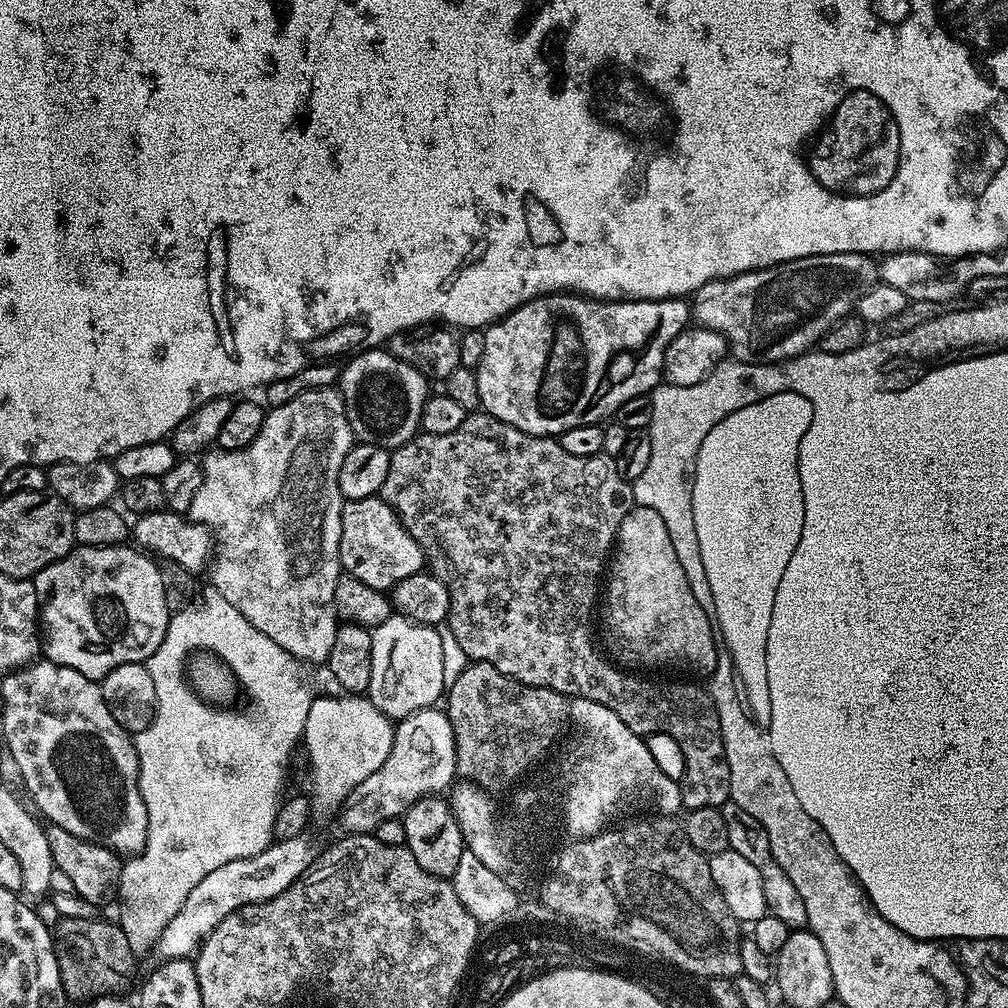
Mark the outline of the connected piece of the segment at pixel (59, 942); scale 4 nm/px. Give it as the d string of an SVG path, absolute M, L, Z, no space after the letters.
M63 917L54 932L54 947L64 995L71 999L73 996L76 1000L115 993L116 987L127 978L134 959L123 927L99 918Z

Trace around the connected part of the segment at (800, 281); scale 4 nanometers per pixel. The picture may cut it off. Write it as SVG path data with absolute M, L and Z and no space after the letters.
M862 252L842 254L814 254L806 258L794 258L769 268L753 272L740 272L725 280L711 280L694 293L694 316L701 325L720 332L730 345L731 355L742 364L775 364L777 360L789 360L791 356L809 351L819 341L821 334L850 312L848 284L856 284L868 272L873 257Z

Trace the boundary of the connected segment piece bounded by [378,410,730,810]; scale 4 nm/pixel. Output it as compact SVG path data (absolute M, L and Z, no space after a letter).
M477 410L465 415L462 426L458 426L458 430L450 434L430 434L429 432L417 434L395 449L392 452L386 482L382 482L378 495L394 509L396 515L404 523L404 529L420 543L426 553L426 560L431 571L446 586L450 594L450 610L446 622L450 630L454 630L454 638L458 638L458 646L466 650L469 661L489 664L518 682L539 688L549 688L555 692L561 692L566 698L602 702L602 706L610 706L610 710L614 710L614 714L618 714L622 722L633 726L648 724L642 728L645 737L655 732L670 734L670 738L674 738L674 742L682 746L684 778L680 784L681 805L688 810L694 808L723 809L724 805L729 803L730 795L727 791L729 769L724 759L720 729L716 728L718 717L716 713L712 713L712 707L705 696L683 685L645 684L636 679L631 671L621 671L603 651L600 653L596 649L596 644L592 641L592 611L596 608L596 595L599 592L601 595L602 592L602 577L605 575L610 553L616 543L616 531L620 529L622 518L626 518L626 514L634 506L631 483L624 480L622 474L618 474L618 466L613 457L601 454L578 458L578 454L566 454L566 450L562 450L559 439L550 436L531 436L494 418L486 411Z

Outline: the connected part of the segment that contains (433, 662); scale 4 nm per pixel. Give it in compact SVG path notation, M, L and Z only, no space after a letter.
M394 614L382 622L382 626L371 629L372 665L370 686L366 693L369 700L393 721L423 708L431 708L436 699L443 697L446 685L442 678L442 641L435 627L409 620L403 614Z

